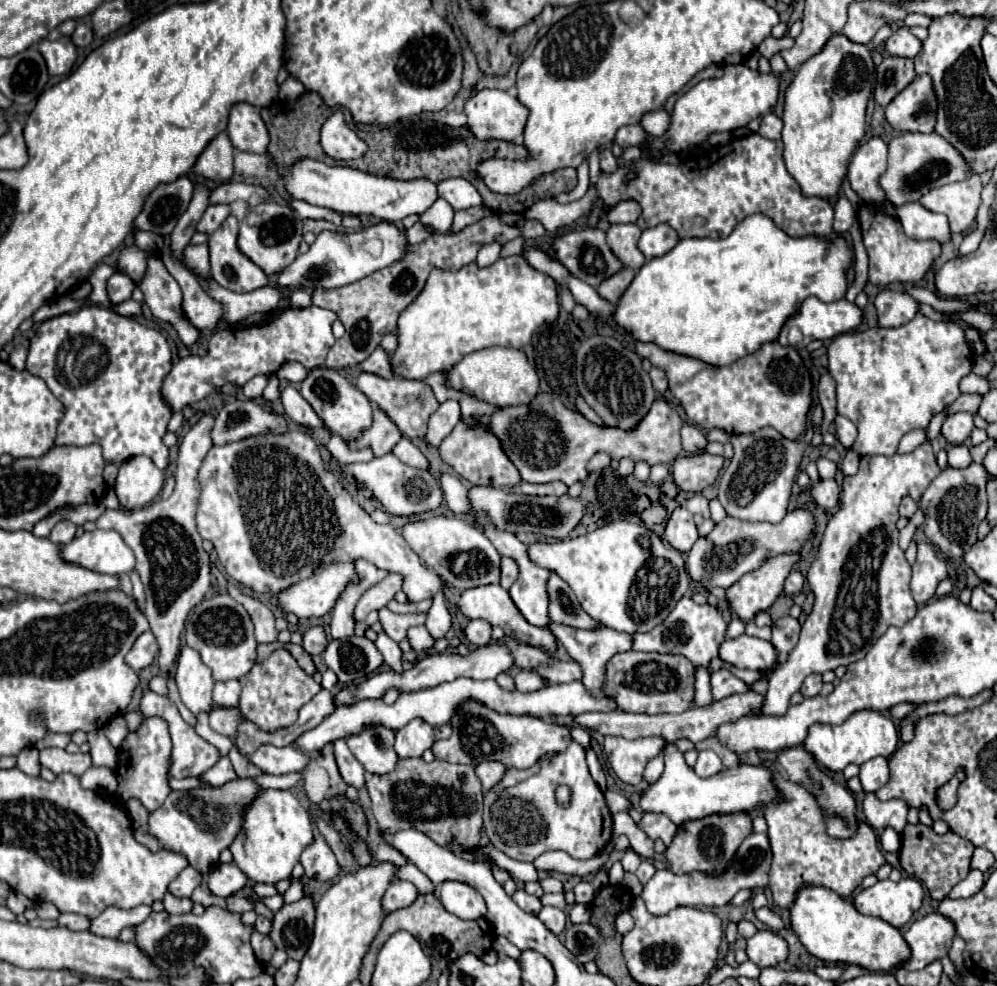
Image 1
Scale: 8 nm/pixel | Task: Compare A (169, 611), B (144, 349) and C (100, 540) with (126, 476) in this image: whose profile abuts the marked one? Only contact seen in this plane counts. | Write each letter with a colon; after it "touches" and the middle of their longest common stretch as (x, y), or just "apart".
A: touches (138, 508)
B: touches (145, 456)
C: apart

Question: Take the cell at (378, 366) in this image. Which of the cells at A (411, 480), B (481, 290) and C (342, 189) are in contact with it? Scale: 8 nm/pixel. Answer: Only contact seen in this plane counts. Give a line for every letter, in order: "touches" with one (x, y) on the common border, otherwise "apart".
A: apart
B: touches (392, 366)
C: apart

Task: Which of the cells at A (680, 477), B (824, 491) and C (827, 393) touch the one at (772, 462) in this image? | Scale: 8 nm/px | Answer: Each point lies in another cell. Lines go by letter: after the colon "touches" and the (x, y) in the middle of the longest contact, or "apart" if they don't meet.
A: touches (720, 474)
B: apart
C: apart

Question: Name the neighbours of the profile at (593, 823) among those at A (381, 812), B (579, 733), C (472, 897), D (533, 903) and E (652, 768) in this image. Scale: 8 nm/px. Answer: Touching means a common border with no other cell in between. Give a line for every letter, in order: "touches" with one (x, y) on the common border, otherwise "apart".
A: touches (482, 811)
B: touches (579, 744)
C: apart
D: apart
E: apart

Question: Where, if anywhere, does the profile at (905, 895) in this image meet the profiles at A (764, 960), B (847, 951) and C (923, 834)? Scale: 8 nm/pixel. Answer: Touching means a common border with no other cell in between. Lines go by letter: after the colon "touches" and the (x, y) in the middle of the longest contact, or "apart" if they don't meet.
A: apart
B: touches (874, 916)
C: touches (918, 880)

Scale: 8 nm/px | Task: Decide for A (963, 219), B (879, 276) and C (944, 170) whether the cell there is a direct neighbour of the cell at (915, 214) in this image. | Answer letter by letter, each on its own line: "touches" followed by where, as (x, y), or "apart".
A: touches (938, 213)
B: touches (914, 238)
C: touches (907, 202)

